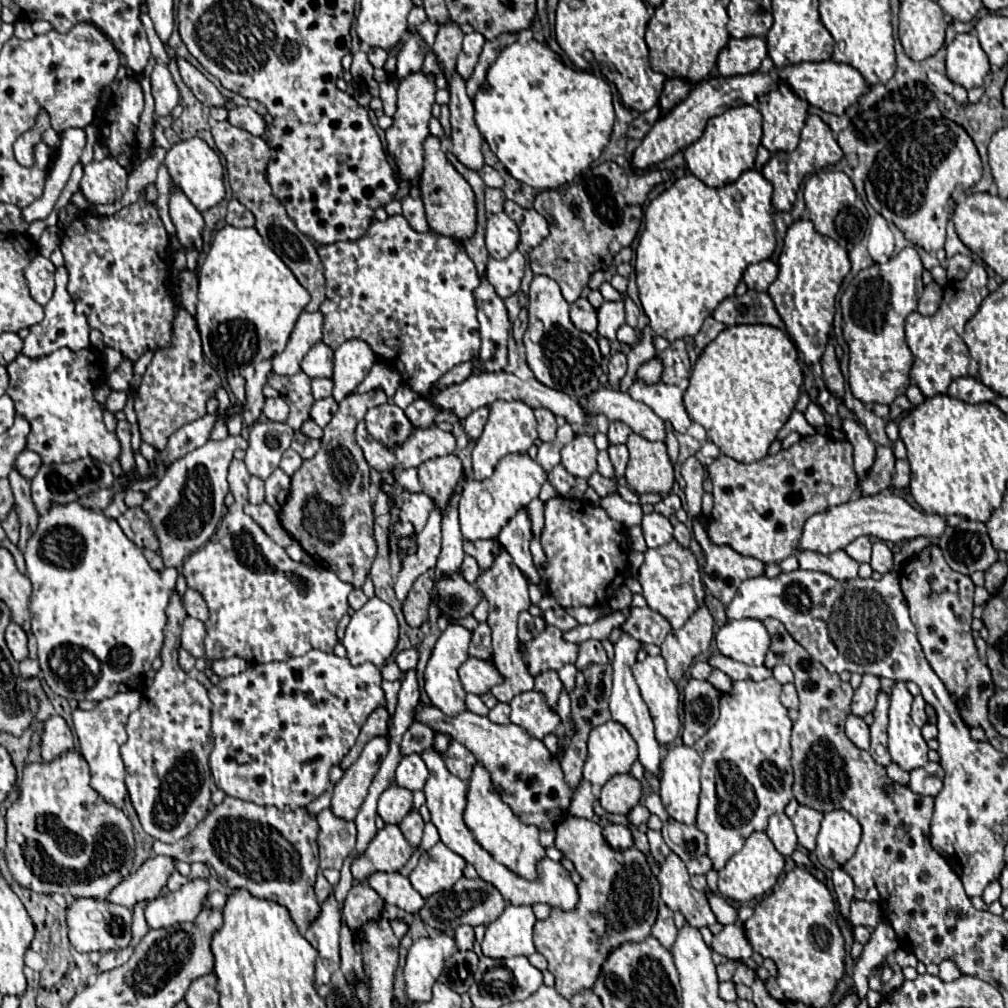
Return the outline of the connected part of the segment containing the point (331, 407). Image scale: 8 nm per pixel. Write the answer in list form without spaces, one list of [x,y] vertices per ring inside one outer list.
[[[334,398],[318,400],[318,402],[314,402],[314,406],[312,406],[312,420],[314,420],[320,428],[324,428],[324,426],[332,420],[332,416],[334,416],[336,410],[338,410],[338,402],[336,402]]]

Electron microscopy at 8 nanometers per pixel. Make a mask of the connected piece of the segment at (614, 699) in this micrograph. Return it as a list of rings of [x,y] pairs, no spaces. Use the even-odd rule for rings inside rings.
[[[622,634],[622,638],[614,644],[616,658],[612,662],[612,666],[614,666],[614,686],[612,686],[612,696],[610,696],[610,712],[612,712],[612,720],[618,720],[620,724],[624,724],[626,730],[636,740],[636,744],[638,744],[638,760],[642,762],[644,770],[648,774],[652,774],[652,776],[658,776],[660,774],[660,760],[662,760],[660,758],[660,744],[654,738],[654,724],[652,724],[648,708],[646,708],[646,704],[644,704],[644,700],[640,696],[638,684],[632,678],[632,666],[636,662],[638,648],[640,648],[640,642],[634,640],[632,636],[626,636],[626,634]]]

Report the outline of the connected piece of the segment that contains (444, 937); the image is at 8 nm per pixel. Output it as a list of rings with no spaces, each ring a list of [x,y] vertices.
[[[440,932],[434,938],[420,938],[412,944],[406,958],[406,1002],[426,1002],[432,998],[432,984],[438,980],[444,962],[456,952],[454,936]]]

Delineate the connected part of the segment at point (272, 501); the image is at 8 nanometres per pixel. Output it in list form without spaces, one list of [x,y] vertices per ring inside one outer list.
[[[280,468],[266,480],[266,502],[274,508],[276,514],[280,514],[280,504],[276,502],[276,494],[282,488],[290,488],[290,476],[286,476]]]

